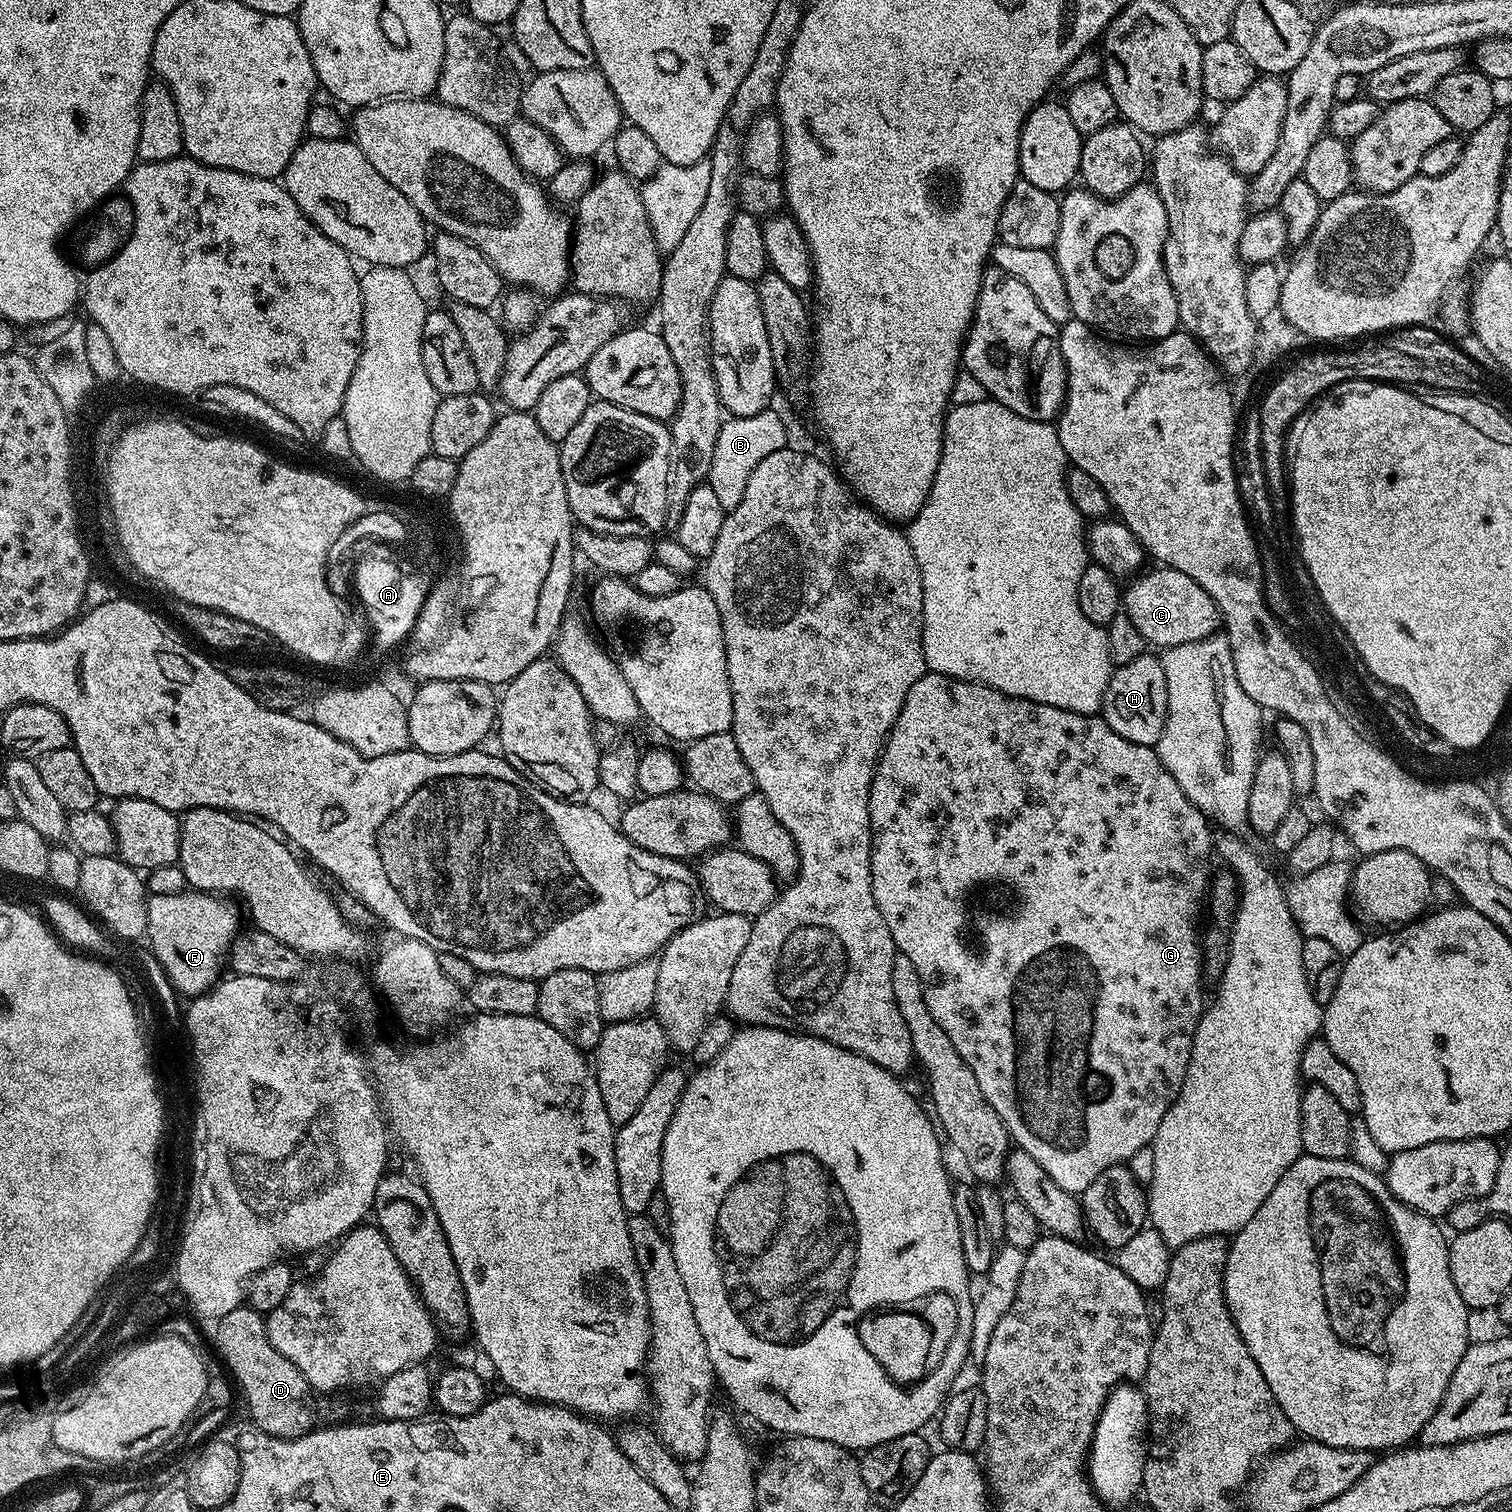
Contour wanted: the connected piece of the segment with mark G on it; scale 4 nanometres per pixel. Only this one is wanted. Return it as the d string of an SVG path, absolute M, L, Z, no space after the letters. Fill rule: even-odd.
M928 672L914 686L910 686L910 694L906 694L906 702L902 702L902 710L894 722L888 735L888 741L880 750L880 761L876 763L876 773L870 786L870 826L872 827L872 889L874 902L878 902L878 910L882 910L882 918L886 918L886 926L890 926L890 934L896 943L897 952L906 954L910 962L918 970L918 978L922 978L922 990L926 998L926 1006L930 1006L930 1014L942 1030L946 1030L946 1038L954 1042L954 1050L974 1070L974 1078L978 1078L978 1086L990 1102L990 1106L1002 1118L1011 1143L1015 1147L1026 1150L1050 1178L1062 1190L1073 1194L1082 1194L1102 1170L1115 1164L1128 1161L1137 1150L1149 1147L1152 1139L1158 1134L1158 1126L1162 1126L1162 1118L1166 1110L1178 1098L1182 1090L1182 1082L1186 1078L1186 1070L1190 1066L1190 1050L1194 1042L1194 1030L1204 1014L1204 953L1202 951L1202 931L1200 932L1200 911L1205 911L1206 901L1210 896L1210 885L1214 879L1212 860L1214 861L1214 832L1211 832L1210 821L1186 794L1182 794L1182 786L1174 782L1174 774L1162 766L1155 747L1138 742L1126 742L1122 734L1114 734L1114 730L1099 715L1087 716L1070 710L1062 710L1058 706L1046 706L1038 702L1023 700L1017 696L1007 696L985 684L975 684L969 680L955 680L952 676L943 676L937 672Z

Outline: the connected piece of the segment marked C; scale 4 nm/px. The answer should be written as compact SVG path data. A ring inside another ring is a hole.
M1152 567L1156 568L1141 571L1122 592L1122 611L1138 626L1138 632L1149 645L1157 644L1160 650L1182 646L1191 640L1204 640L1221 627L1214 598L1210 598L1194 578L1182 574L1182 570Z

